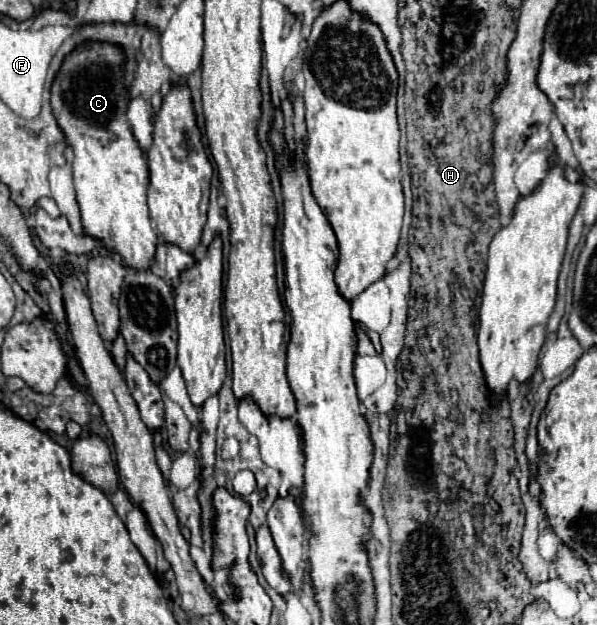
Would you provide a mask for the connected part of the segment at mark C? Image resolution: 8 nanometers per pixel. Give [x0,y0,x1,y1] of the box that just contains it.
[51,40,157,268]

